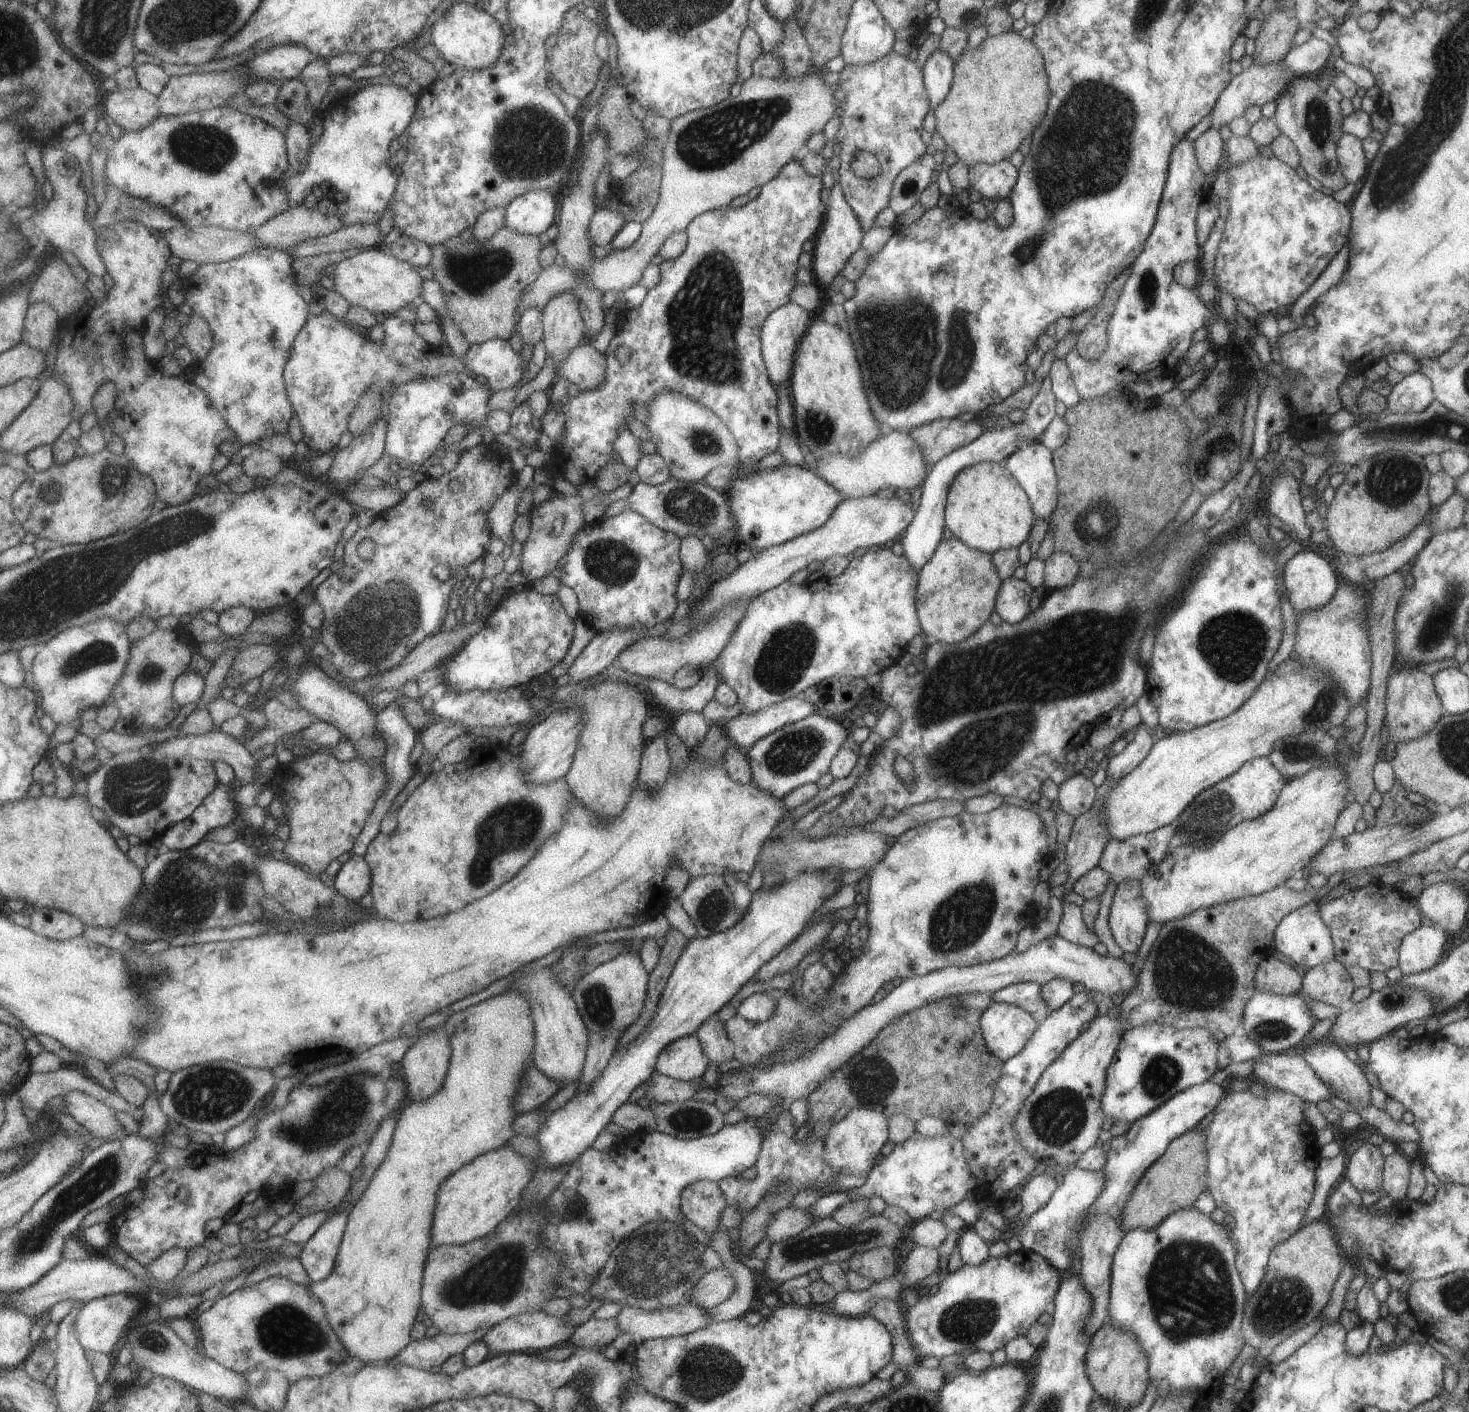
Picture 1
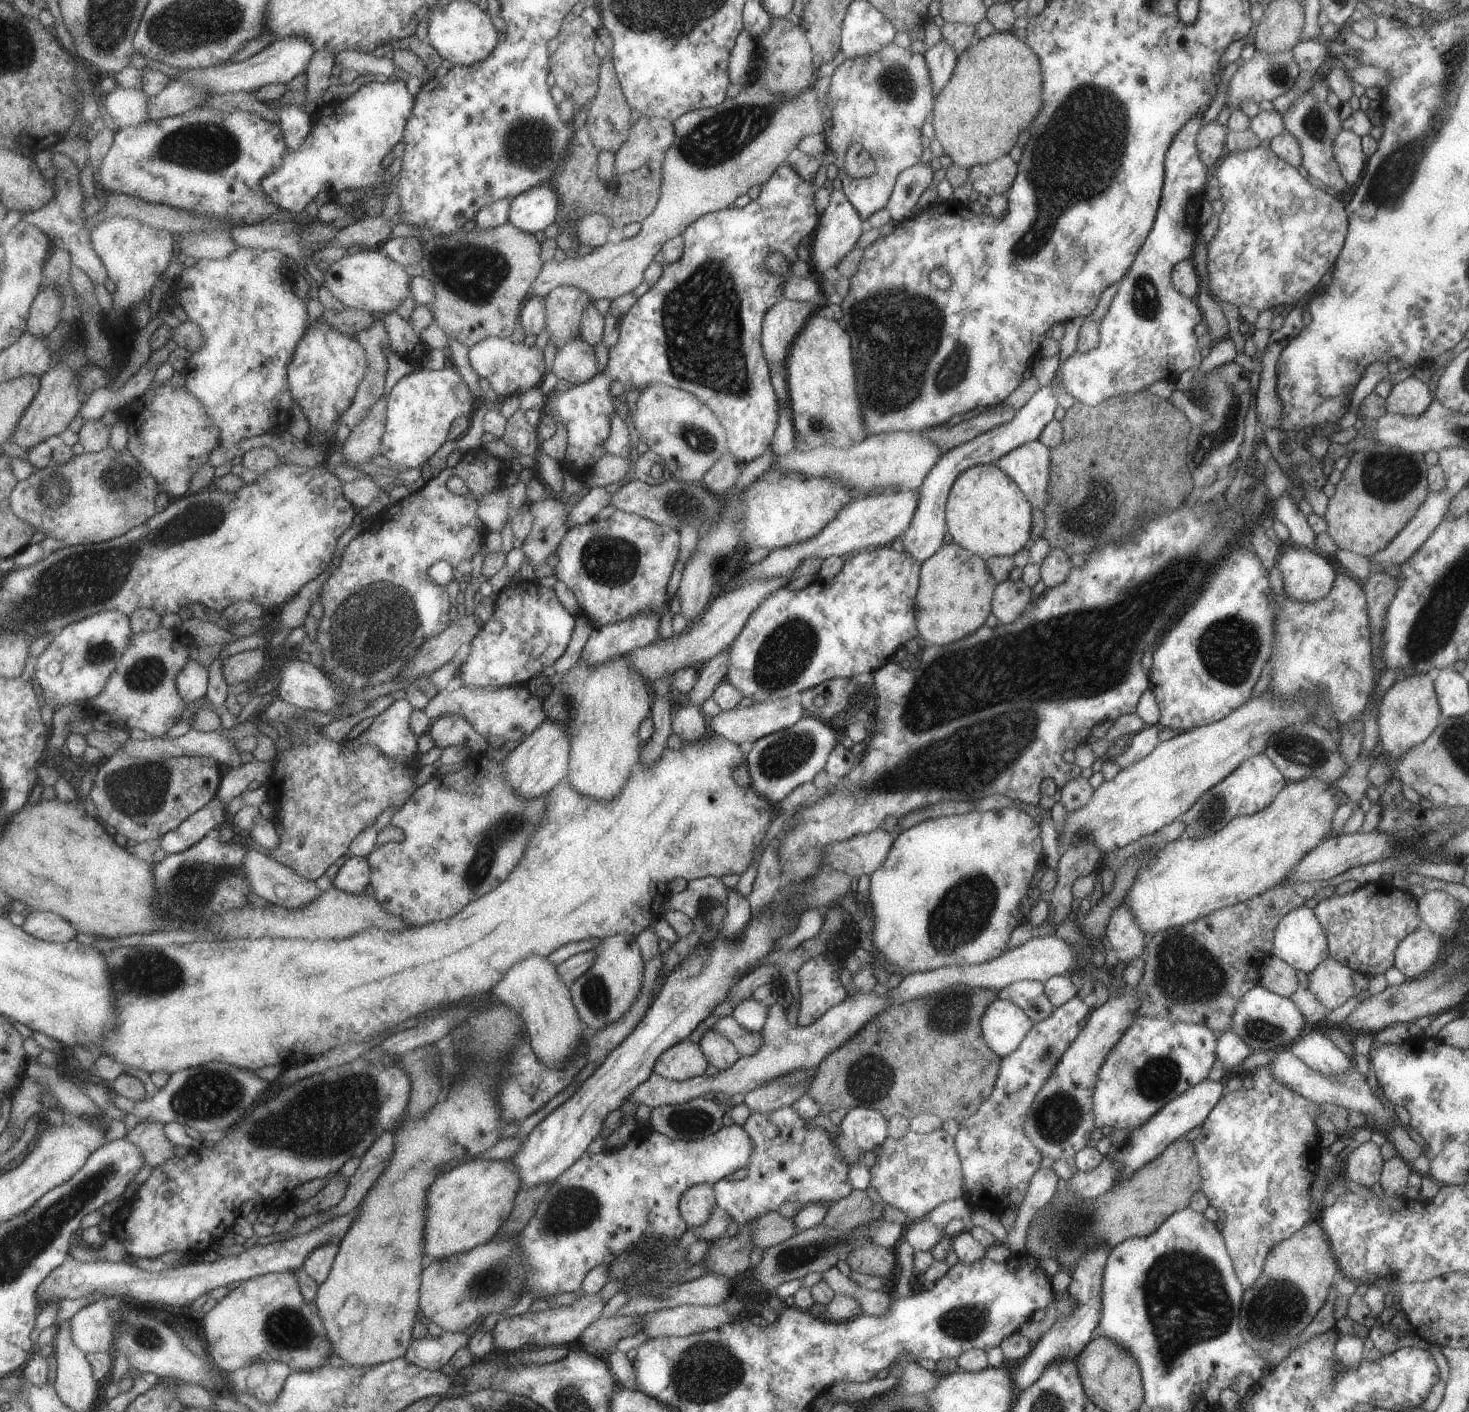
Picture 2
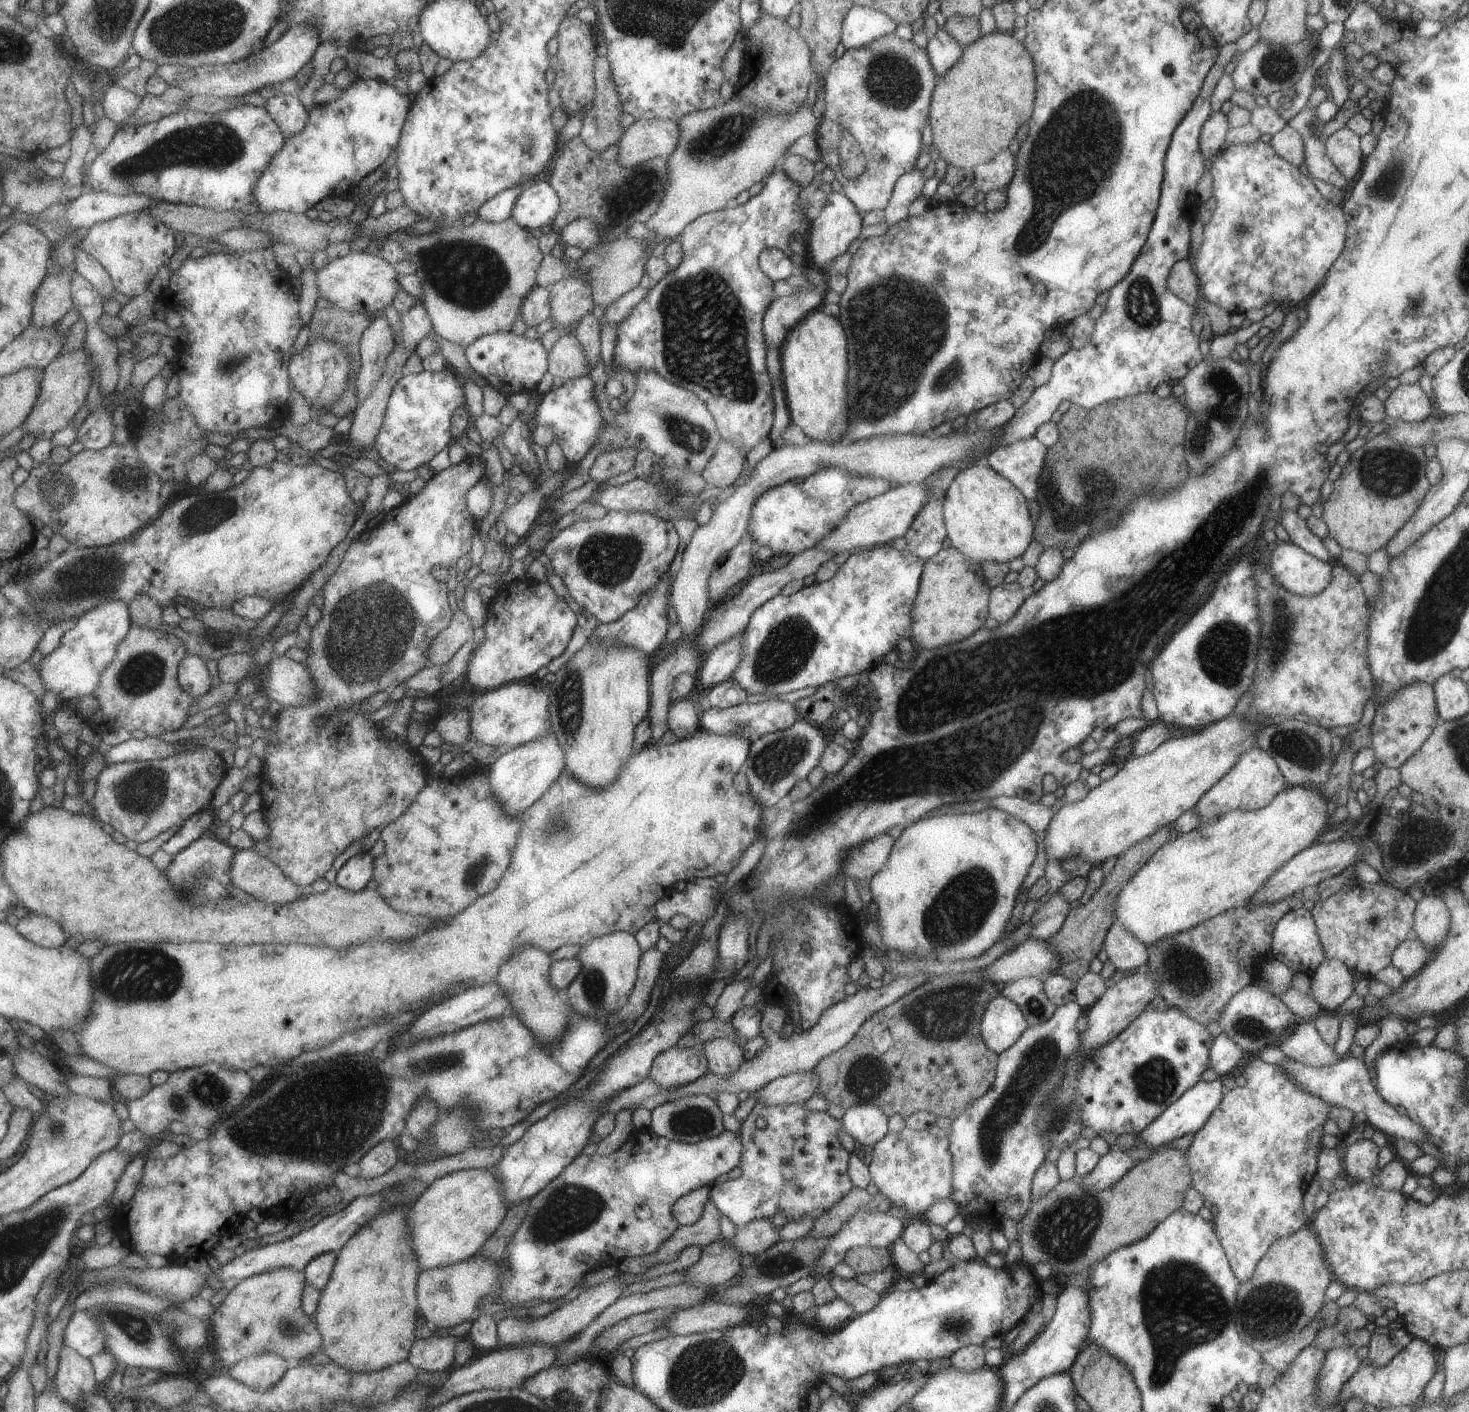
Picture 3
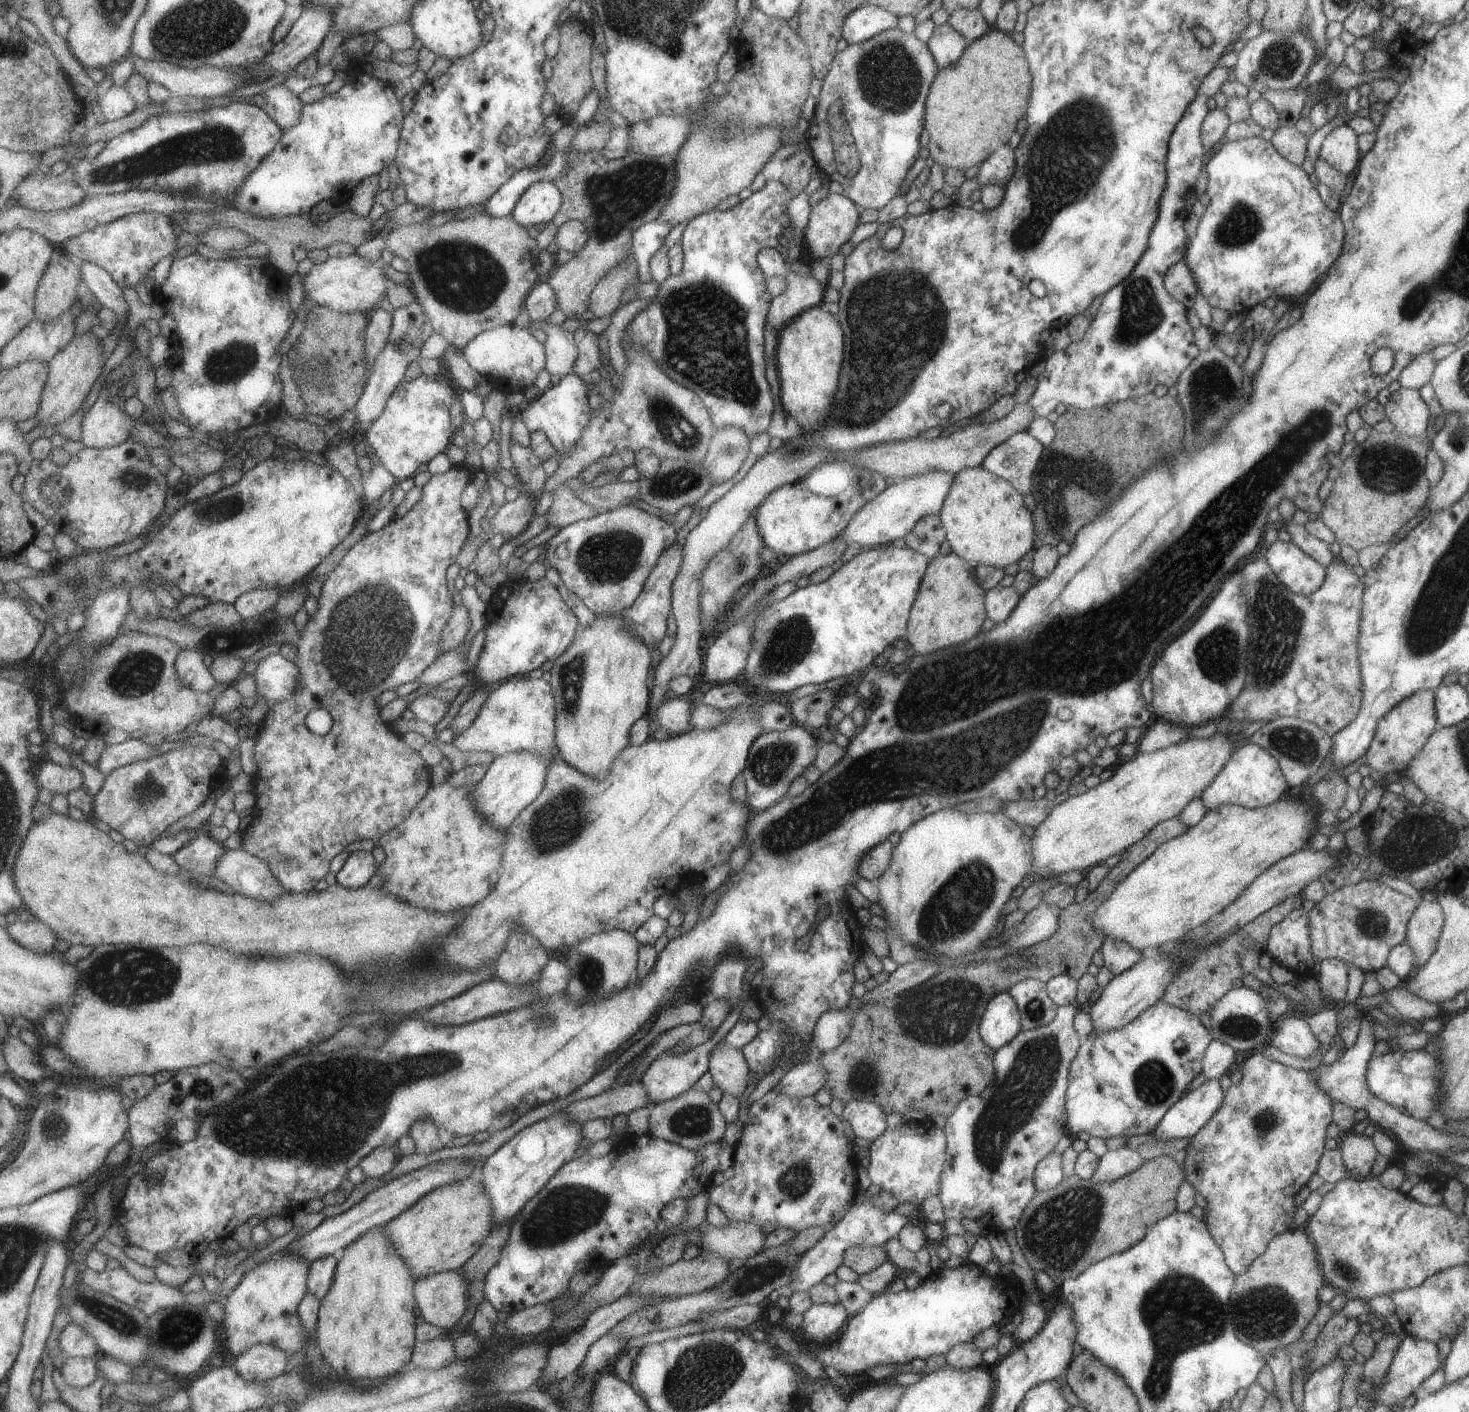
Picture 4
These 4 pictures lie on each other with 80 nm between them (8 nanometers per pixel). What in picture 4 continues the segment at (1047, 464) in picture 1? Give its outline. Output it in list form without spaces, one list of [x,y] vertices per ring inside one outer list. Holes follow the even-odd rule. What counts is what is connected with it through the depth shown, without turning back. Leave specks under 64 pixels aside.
[[[1019,431],[995,445],[981,466],[1006,480],[1022,495],[1031,494],[1031,475],[1037,468],[1043,447],[1028,431]]]

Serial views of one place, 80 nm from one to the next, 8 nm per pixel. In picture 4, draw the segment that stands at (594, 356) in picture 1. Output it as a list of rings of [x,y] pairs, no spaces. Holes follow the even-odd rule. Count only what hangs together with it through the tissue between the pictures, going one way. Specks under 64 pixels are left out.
[[[546,321],[532,322],[534,328],[541,329],[546,335],[544,346],[545,366],[549,374],[565,376],[573,374],[573,365],[578,355],[574,336],[559,325],[549,325]]]

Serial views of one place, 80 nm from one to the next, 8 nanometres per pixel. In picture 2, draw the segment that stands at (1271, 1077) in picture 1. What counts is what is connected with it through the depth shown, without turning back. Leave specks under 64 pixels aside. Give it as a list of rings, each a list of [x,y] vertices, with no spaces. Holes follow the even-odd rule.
[[[1284,1048],[1274,1053],[1274,1059],[1269,1062],[1268,1066],[1271,1076],[1277,1078],[1279,1082],[1283,1082],[1287,1088],[1293,1090],[1299,1096],[1303,1096],[1303,1098],[1307,1098],[1307,1100],[1311,1100],[1315,1104],[1335,1104],[1347,1111],[1359,1112],[1363,1115],[1369,1114],[1375,1120],[1375,1126],[1378,1129],[1382,1128],[1384,1134],[1393,1128],[1392,1116],[1388,1110],[1383,1108],[1377,1096],[1371,1092],[1371,1088],[1367,1084],[1368,1079],[1361,1075],[1354,1062],[1345,1074],[1339,1074],[1337,1078],[1327,1078],[1327,1076],[1311,1070],[1310,1067],[1289,1054],[1287,1049]]]

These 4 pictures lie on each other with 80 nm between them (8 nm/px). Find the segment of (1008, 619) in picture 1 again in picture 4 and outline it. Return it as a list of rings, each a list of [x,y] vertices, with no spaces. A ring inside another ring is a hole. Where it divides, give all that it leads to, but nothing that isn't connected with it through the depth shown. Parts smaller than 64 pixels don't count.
[[[995,585],[984,592],[986,617],[994,623],[1003,622],[1019,602],[1020,594],[1013,585],[1003,587]]]

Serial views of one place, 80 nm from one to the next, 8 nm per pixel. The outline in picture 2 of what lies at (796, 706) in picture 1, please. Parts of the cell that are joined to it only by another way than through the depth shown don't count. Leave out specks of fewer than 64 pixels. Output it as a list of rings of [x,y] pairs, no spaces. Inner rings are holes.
[[[796,696],[785,699],[753,703],[747,708],[721,711],[714,716],[706,717],[706,723],[710,733],[733,742],[739,747],[747,748],[755,740],[772,734],[773,732],[787,728],[798,722],[805,716],[803,706],[799,704]]]

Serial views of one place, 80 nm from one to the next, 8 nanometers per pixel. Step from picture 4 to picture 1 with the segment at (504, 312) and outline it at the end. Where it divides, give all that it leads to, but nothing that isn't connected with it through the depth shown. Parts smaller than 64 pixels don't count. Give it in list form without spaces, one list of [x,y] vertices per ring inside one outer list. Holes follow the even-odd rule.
[[[507,226],[499,228],[485,240],[471,237],[463,242],[455,236],[431,246],[433,260],[429,268],[447,294],[451,320],[469,345],[494,339],[508,340],[514,334],[519,296],[542,270],[538,260],[541,248],[538,236],[519,234]]]

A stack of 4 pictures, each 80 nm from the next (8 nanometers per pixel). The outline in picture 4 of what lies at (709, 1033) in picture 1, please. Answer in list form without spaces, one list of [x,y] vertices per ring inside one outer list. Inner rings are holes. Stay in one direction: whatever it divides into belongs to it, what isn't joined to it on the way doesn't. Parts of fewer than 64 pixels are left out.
[[[723,1041],[718,1042],[709,1053],[708,1071],[713,1086],[722,1090],[723,1094],[738,1098],[749,1084],[749,1068],[742,1050],[728,1047]]]

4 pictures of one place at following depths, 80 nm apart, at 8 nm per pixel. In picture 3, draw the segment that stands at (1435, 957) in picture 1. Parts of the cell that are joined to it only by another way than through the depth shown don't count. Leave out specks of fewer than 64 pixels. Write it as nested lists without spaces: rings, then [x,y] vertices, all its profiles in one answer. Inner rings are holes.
[[[1414,935],[1402,940],[1391,955],[1392,966],[1397,968],[1404,979],[1417,974],[1429,960],[1430,954],[1422,942]]]

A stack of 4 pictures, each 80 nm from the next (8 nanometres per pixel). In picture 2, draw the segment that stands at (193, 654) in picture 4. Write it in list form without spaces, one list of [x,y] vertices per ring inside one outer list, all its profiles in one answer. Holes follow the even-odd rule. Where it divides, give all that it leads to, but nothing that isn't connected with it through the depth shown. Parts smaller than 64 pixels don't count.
[[[190,659],[178,677],[178,690],[187,703],[207,695],[209,670],[200,661]]]

